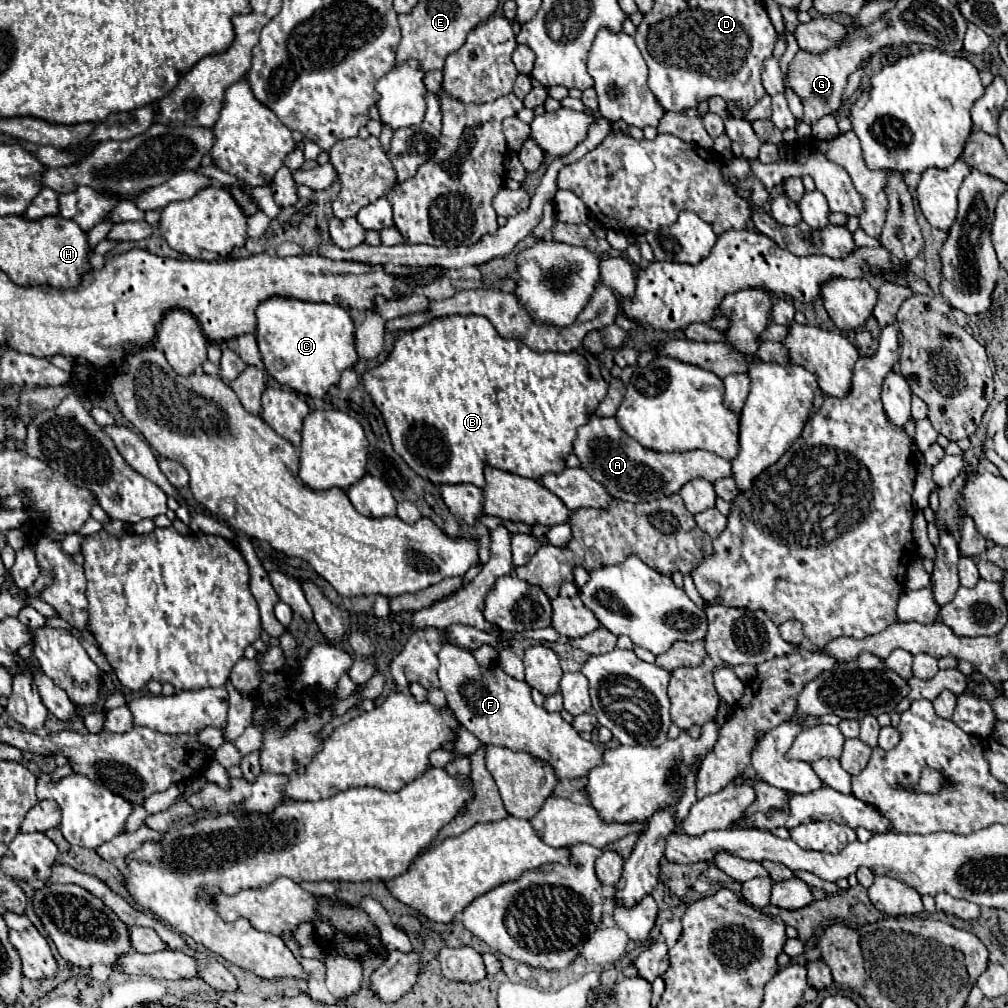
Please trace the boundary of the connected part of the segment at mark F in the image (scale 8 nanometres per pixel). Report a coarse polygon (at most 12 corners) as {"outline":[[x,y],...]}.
{"outline":[[444,644],[440,688],[482,744],[584,778],[600,752],[530,686]]}

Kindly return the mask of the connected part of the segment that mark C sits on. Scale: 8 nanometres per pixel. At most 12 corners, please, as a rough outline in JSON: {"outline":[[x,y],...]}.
{"outline":[[338,304],[256,308],[268,374],[322,398],[358,360]]}

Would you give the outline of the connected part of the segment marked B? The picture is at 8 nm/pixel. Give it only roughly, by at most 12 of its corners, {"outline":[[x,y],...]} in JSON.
{"outline":[[484,316],[400,332],[362,374],[434,484],[562,472],[604,400],[578,352]]}

